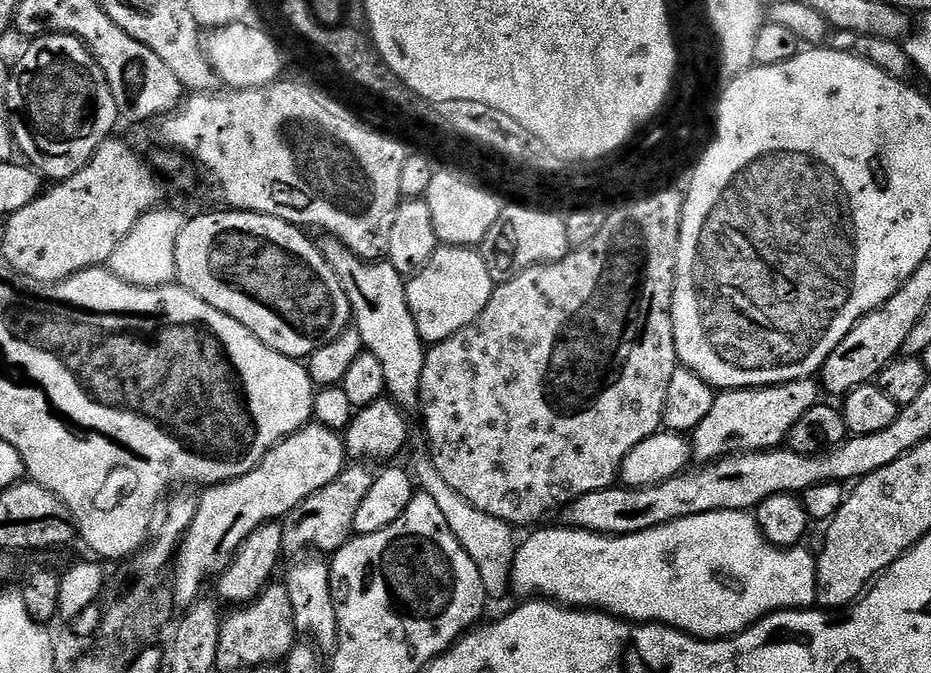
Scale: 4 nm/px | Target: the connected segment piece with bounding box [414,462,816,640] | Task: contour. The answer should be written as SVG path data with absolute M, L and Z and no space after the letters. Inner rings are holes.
M430 462L418 465L414 476L423 492L430 494L430 498L434 498L434 503L441 508L442 515L450 525L450 530L454 530L454 538L458 538L462 550L466 550L466 554L474 558L474 566L478 566L478 575L482 577L484 595L489 601L502 599L508 592L508 583L512 580L512 588L520 595L520 598L537 596L559 602L570 608L605 612L607 616L617 616L619 620L627 620L633 624L664 624L667 628L679 628L681 632L687 632L689 636L695 636L698 640L726 640L729 636L737 636L740 632L744 632L752 624L758 623L762 617L770 615L771 612L811 608L816 604L816 556L808 553L807 547L804 546L775 548L762 534L762 530L756 524L755 515L751 511L726 510L725 512L694 514L690 518L682 518L662 526L654 526L650 530L642 530L638 534L626 534L625 536L603 536L597 532L587 532L581 528L567 526L559 526L560 528L540 526L529 531L532 533L521 542L520 549L516 552L516 536L512 533L515 532L513 525L502 522L502 518L490 518L490 514L482 514L482 510L470 506L470 502L466 502L462 494L455 492L447 484L446 478L442 478L442 474L438 474L438 470Z

